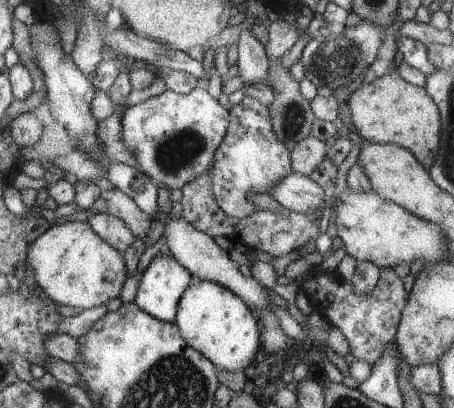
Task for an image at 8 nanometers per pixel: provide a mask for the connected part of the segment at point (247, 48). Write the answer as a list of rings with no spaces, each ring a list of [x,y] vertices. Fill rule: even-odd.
[[[250,29],[242,31],[237,43],[238,73],[244,86],[268,81],[270,61],[265,46],[253,36]]]

